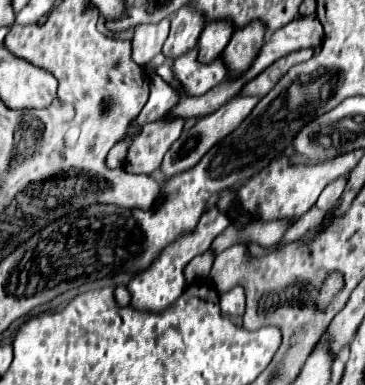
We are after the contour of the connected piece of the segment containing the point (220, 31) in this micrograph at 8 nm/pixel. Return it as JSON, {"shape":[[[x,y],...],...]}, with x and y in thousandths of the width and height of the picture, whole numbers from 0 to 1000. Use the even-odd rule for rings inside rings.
{"shape":[[[573,60],[545,96],[545,148],[540,148],[545,164],[562,169],[584,164],[622,122],[633,86],[638,86],[633,60]]]}

